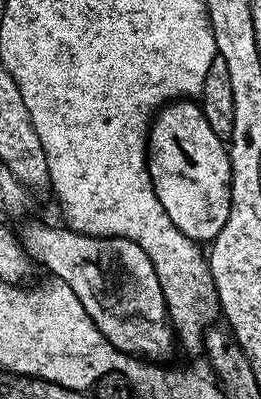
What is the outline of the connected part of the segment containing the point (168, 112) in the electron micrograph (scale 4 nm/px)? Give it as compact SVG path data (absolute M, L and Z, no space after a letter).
M193 99L176 100L159 108L150 126L150 139L146 142L146 165L160 198L160 206L168 210L168 218L174 225L195 242L213 242L224 227L230 209L230 154L227 145L208 126L208 118L202 116L201 103Z

